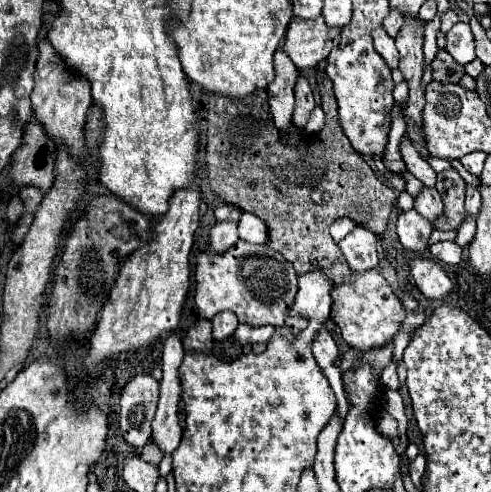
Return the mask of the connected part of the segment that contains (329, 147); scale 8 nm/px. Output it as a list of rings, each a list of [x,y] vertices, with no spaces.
[[[323,75],[321,77],[321,97],[323,97],[323,111],[325,111],[325,127],[307,139],[301,147],[291,147],[281,141],[281,133],[275,127],[273,119],[269,119],[269,109],[255,109],[255,99],[229,99],[221,95],[211,95],[207,103],[207,173],[209,185],[213,193],[229,205],[235,205],[243,211],[249,211],[261,217],[269,227],[269,247],[277,249],[287,261],[293,263],[295,271],[307,273],[311,267],[321,267],[325,275],[329,275],[335,283],[345,283],[351,277],[351,267],[333,241],[329,227],[339,217],[351,217],[361,227],[383,233],[389,215],[395,203],[395,191],[381,183],[375,171],[367,165],[367,161],[351,147],[347,137],[341,131],[339,115],[337,115],[337,99],[333,95],[331,81]]]

